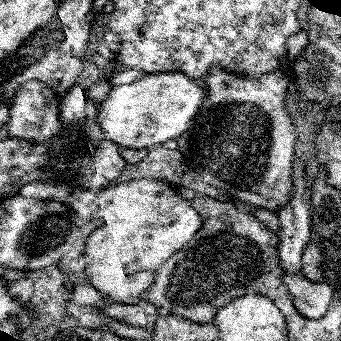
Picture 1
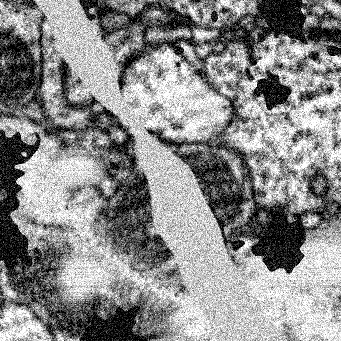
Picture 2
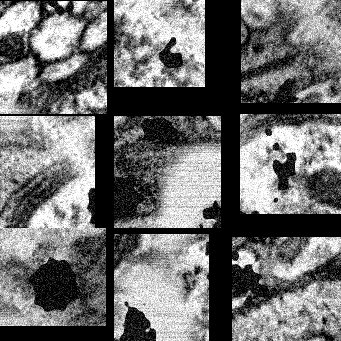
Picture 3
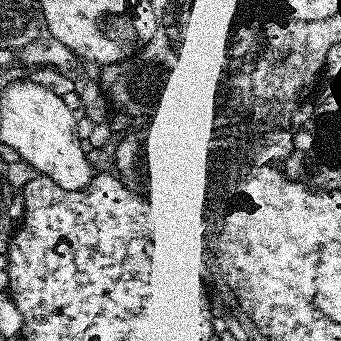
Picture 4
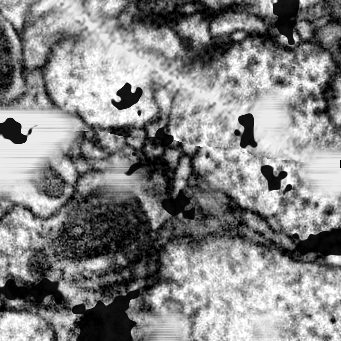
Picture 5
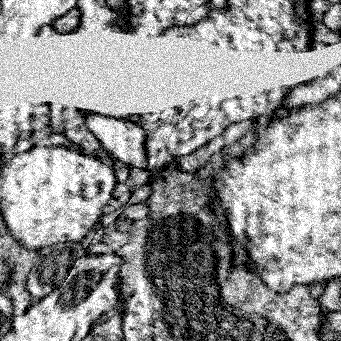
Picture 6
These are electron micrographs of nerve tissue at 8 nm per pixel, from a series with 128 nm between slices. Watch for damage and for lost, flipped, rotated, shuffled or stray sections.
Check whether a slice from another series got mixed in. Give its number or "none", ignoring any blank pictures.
3

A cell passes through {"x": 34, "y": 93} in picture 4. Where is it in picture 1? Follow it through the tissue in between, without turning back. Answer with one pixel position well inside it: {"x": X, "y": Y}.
{"x": 158, "y": 107}

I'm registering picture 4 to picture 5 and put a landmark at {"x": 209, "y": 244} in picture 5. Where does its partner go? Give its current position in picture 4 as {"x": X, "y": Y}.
{"x": 225, "y": 172}

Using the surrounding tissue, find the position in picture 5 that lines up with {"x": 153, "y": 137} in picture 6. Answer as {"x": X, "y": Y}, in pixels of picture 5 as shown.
{"x": 189, "y": 123}

